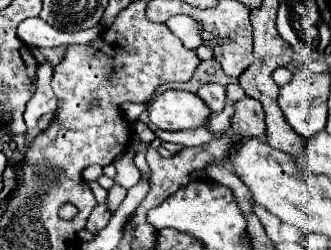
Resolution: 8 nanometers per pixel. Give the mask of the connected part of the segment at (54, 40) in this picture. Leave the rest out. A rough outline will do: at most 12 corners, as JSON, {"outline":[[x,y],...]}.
{"outline":[[40,17],[18,25],[20,41],[30,47],[86,43],[100,25],[78,33],[56,31]]}

